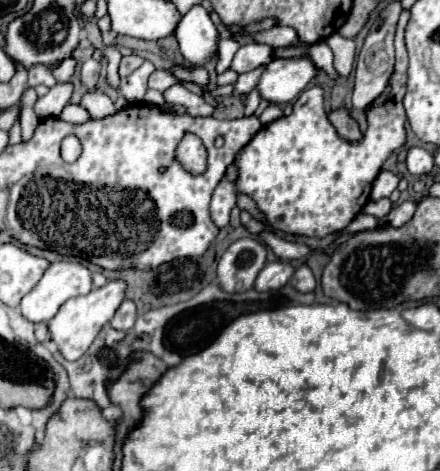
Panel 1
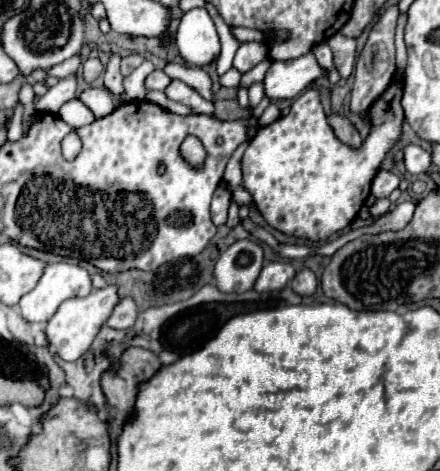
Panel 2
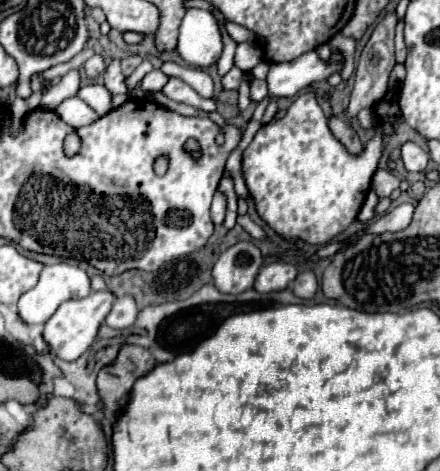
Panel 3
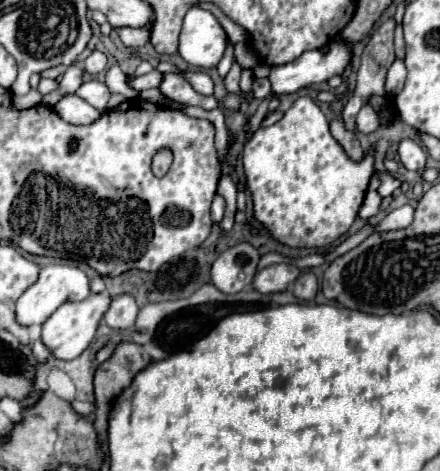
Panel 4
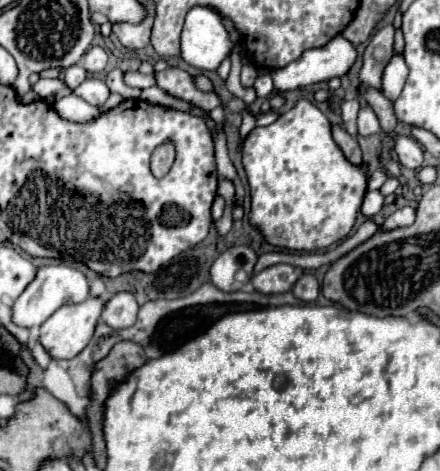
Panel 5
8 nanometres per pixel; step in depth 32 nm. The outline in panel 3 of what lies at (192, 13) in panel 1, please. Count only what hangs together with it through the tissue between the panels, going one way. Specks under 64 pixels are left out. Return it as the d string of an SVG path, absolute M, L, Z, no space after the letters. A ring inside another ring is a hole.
M190 8L180 24L178 52L186 64L208 68L218 62L224 42L216 18L208 10Z

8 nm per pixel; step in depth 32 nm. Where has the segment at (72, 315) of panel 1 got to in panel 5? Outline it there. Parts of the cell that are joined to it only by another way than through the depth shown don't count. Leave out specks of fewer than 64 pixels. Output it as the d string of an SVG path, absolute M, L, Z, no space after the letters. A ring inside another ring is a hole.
M88 298L82 304L66 304L42 326L38 342L52 358L74 358L92 338L106 298Z

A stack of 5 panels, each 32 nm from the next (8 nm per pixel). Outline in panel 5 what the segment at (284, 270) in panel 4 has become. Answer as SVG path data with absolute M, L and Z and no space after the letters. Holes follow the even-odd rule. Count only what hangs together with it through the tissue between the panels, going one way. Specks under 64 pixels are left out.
M274 264L252 278L252 286L262 294L284 294L292 290L296 280L304 274L302 268L290 264Z

